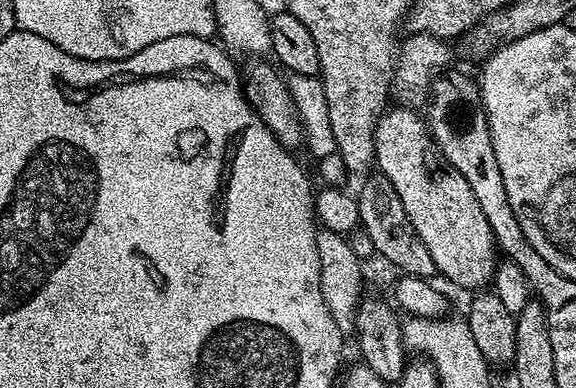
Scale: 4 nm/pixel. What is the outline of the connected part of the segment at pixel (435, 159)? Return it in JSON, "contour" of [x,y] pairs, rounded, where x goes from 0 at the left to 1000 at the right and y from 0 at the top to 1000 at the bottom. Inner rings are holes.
{"contour":[[[670,284],[648,348],[653,428],[660,448],[668,451],[679,477],[686,477],[686,497],[693,497],[693,518],[700,518],[700,539],[714,580],[720,580],[720,601],[727,601],[734,631],[741,631],[741,652],[748,652],[760,701],[767,711],[773,706],[793,740],[840,742],[835,737],[854,722],[866,678],[863,619],[852,601],[852,580],[845,580],[845,559],[839,559],[839,539],[832,539],[832,518],[825,518],[825,497],[818,497],[818,477],[811,477],[806,456],[773,418],[743,325],[733,309],[729,317],[724,302],[724,286]]]}

